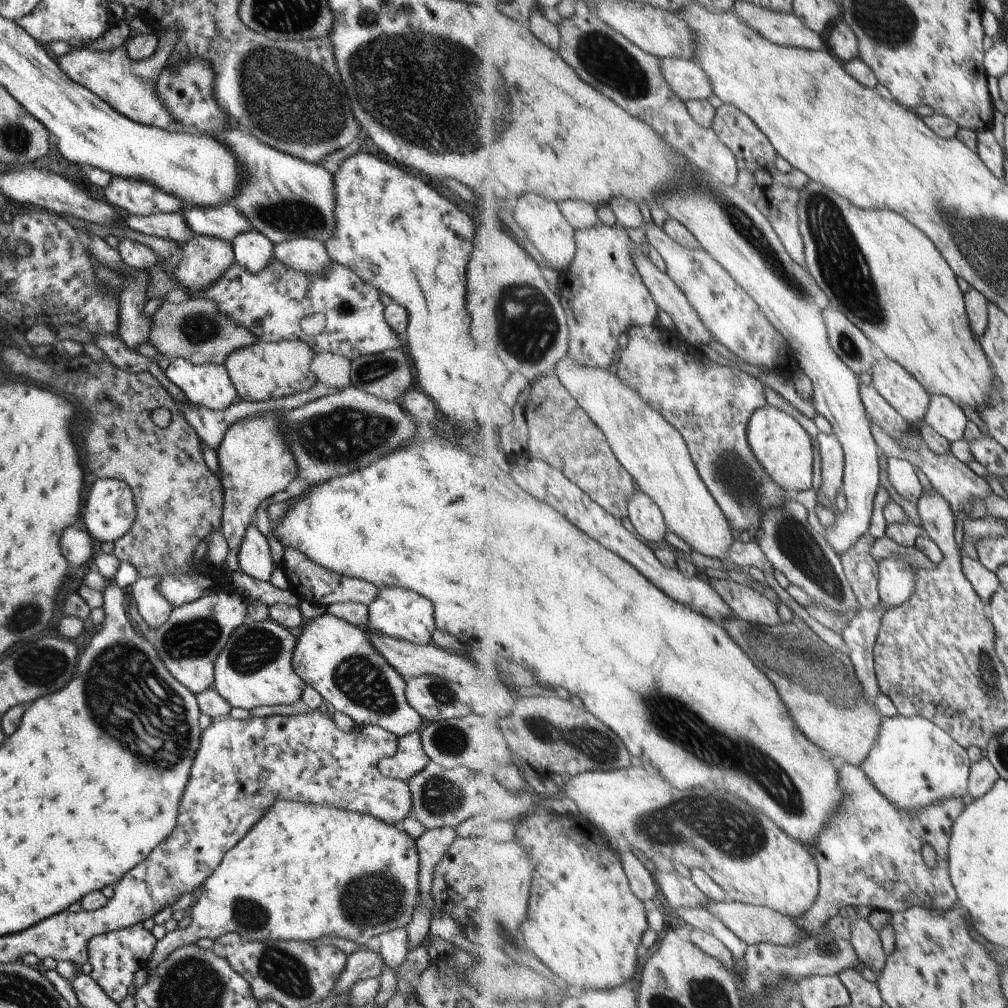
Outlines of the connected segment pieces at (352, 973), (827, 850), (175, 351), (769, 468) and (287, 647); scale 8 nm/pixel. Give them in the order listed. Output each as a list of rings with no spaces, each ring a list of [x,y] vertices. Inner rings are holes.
[[[372,943],[370,949],[357,949],[346,955],[347,960],[343,972],[338,976],[337,982],[332,989],[333,993],[349,991],[356,980],[376,978],[379,980],[384,962]]]
[[[839,762],[840,770],[840,785],[844,790],[844,802],[838,811],[838,816],[830,823],[830,826],[822,833],[820,840],[817,842],[815,847],[815,858],[818,862],[818,867],[820,870],[820,893],[818,899],[815,901],[813,907],[810,908],[809,913],[800,921],[801,926],[804,931],[819,930],[819,925],[824,924],[837,916],[837,912],[841,910],[842,906],[852,906],[855,909],[858,907],[866,906],[875,909],[884,909],[889,913],[894,913],[897,911],[904,911],[908,908],[914,906],[927,907],[928,909],[937,909],[940,911],[946,911],[952,909],[958,902],[958,892],[952,884],[950,877],[950,860],[948,856],[948,848],[950,847],[950,836],[952,833],[952,828],[954,827],[954,822],[966,811],[968,805],[963,802],[963,798],[960,796],[952,796],[951,798],[942,798],[935,800],[934,803],[918,806],[916,809],[902,809],[898,807],[885,793],[882,793],[874,784],[871,779],[867,776],[867,773],[857,765],[852,765],[851,763]],[[933,847],[938,852],[938,865],[936,867],[930,867],[924,857],[924,848]]]
[[[205,297],[189,298],[179,304],[164,301],[151,318],[149,344],[169,359],[181,357],[194,365],[223,365],[232,351],[259,341],[249,329],[222,313],[214,300]]]
[[[767,404],[751,415],[748,437],[751,448],[763,468],[787,494],[794,495],[816,487],[817,459],[813,456],[813,442],[809,432],[797,422],[797,418]]]
[[[269,618],[246,620],[233,630],[217,655],[212,687],[230,707],[289,706],[300,698],[306,685],[291,666],[295,643],[296,638]]]

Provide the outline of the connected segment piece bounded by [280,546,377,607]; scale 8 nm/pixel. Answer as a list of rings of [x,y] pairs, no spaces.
[[[283,548],[280,568],[284,572],[287,581],[287,591],[293,593],[299,602],[305,601],[313,606],[327,607],[333,603],[361,603],[368,605],[376,595],[376,586],[359,578],[349,578],[329,569],[319,566],[316,562],[308,559],[300,550]]]

